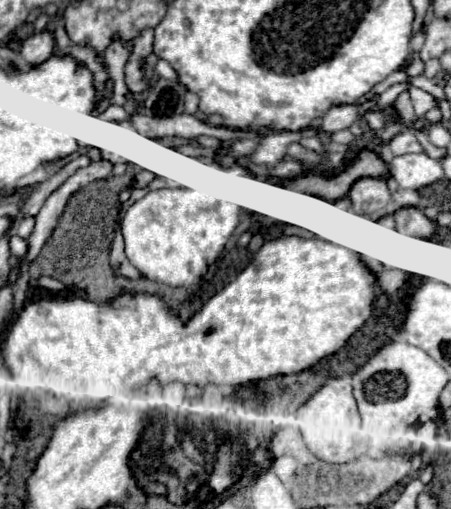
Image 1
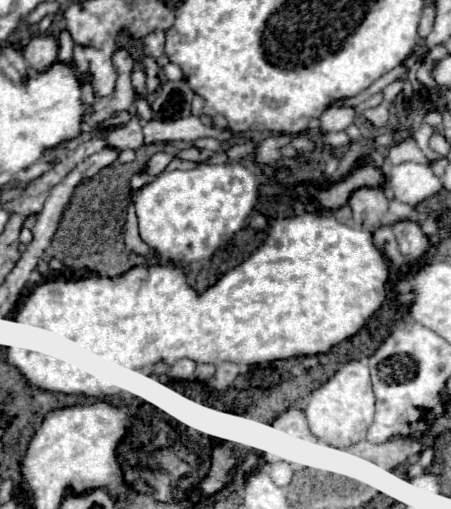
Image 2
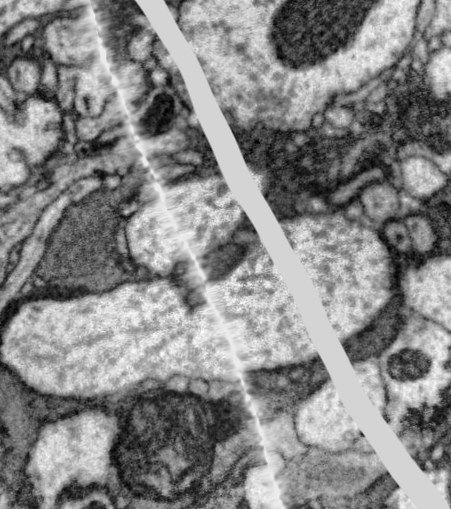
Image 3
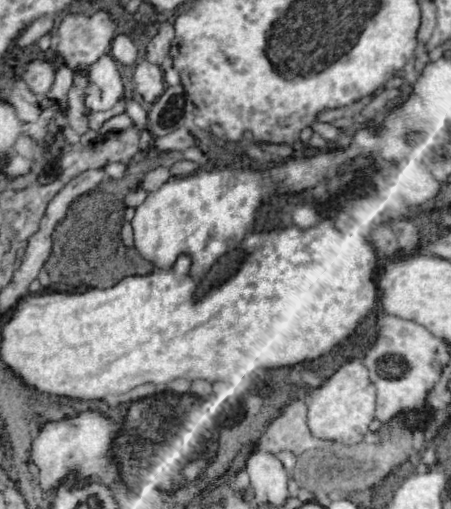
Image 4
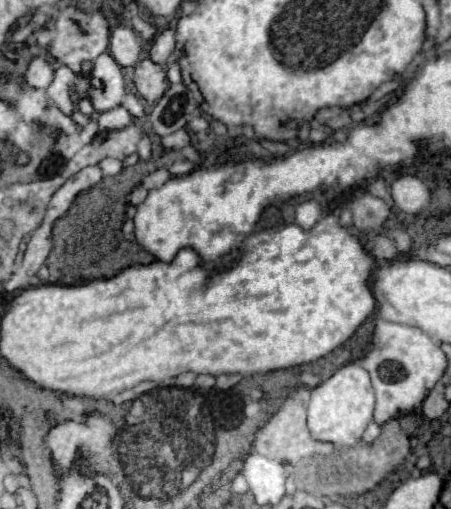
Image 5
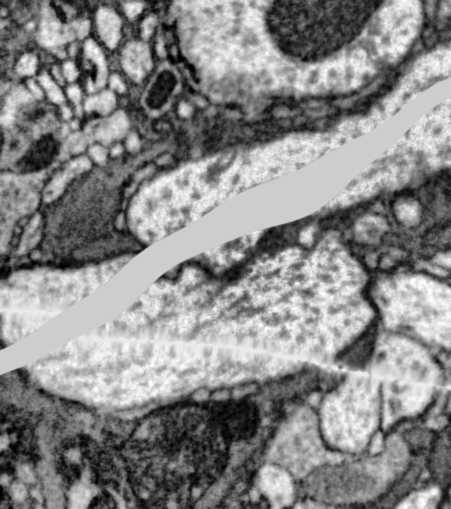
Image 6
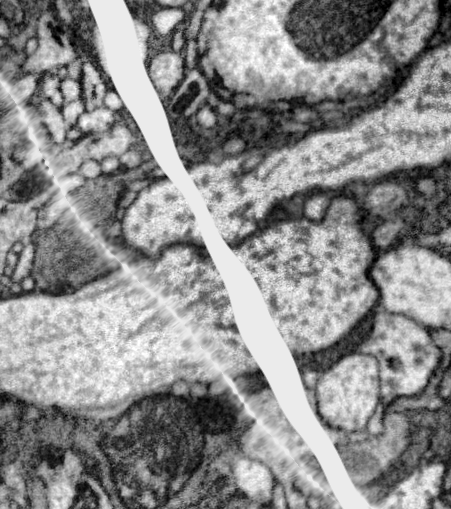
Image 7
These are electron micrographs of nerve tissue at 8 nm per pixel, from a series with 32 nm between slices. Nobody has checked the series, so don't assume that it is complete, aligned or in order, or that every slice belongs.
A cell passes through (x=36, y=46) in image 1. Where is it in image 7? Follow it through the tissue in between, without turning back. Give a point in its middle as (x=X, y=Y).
(x=23, y=88)

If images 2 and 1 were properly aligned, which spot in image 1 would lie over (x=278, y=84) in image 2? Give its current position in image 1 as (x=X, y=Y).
(x=274, y=86)

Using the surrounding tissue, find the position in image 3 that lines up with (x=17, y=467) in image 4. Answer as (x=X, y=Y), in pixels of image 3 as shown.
(x=21, y=473)

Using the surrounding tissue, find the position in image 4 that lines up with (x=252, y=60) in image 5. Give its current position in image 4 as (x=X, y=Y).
(x=251, y=65)

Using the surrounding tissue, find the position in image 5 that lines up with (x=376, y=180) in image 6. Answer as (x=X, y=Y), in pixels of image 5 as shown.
(x=377, y=163)

